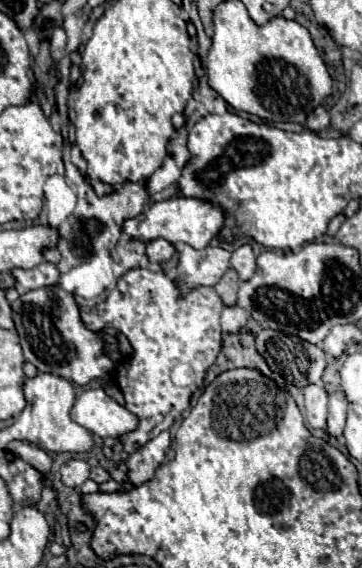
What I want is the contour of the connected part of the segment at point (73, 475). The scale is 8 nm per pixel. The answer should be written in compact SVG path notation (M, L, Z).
M71 459L61 467L61 481L67 487L81 487L89 479L89 471L91 467L85 461Z

